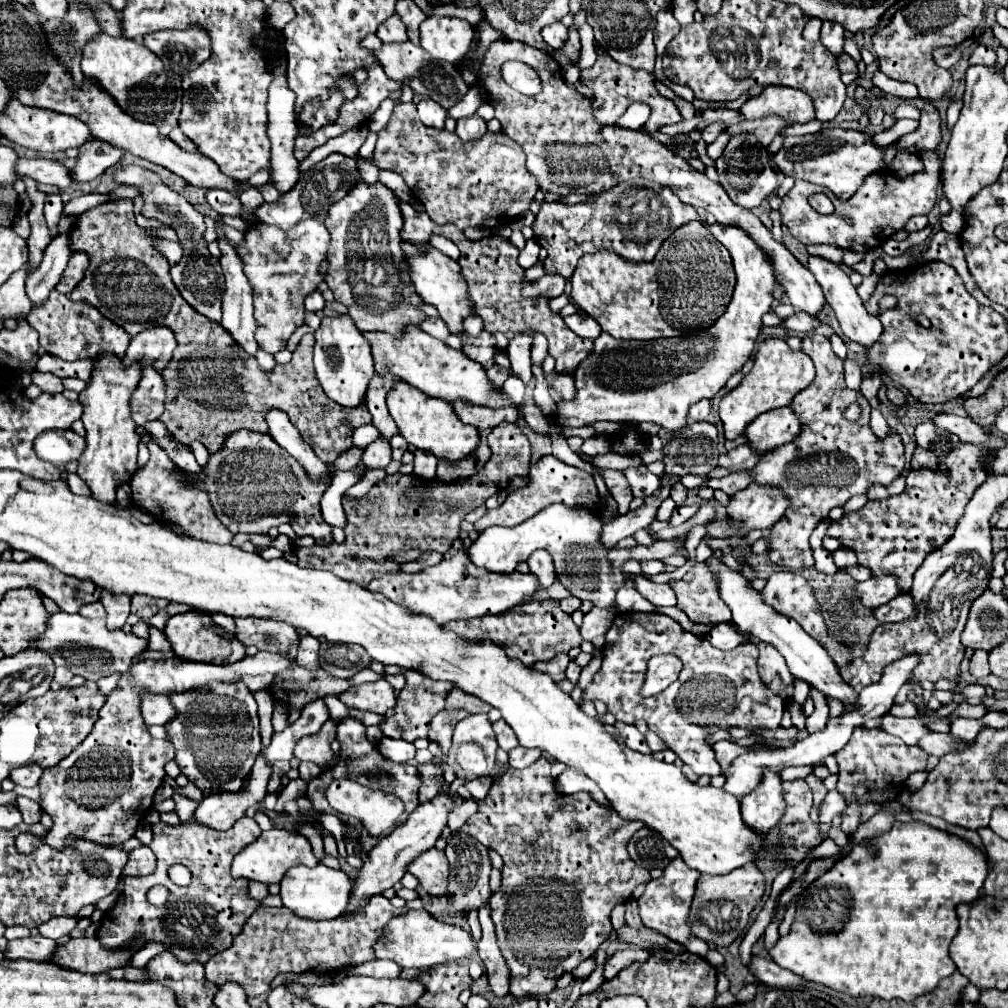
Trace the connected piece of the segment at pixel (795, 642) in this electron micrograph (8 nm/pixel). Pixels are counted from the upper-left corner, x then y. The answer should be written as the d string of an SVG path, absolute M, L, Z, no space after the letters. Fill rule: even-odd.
M710 556L706 562L710 564L712 572L718 574L720 596L722 596L724 602L728 602L728 606L730 606L730 610L732 610L732 620L734 620L734 624L736 624L742 632L752 634L752 636L760 638L762 642L768 642L768 644L776 646L776 650L786 658L786 664L788 664L790 672L792 672L796 678L808 682L810 686L814 686L816 690L820 690L820 692L826 694L828 698L840 700L840 702L844 704L844 708L848 708L848 706L852 706L852 702L856 702L856 694L858 694L858 692L852 690L852 686L848 686L848 684L840 678L840 672L838 672L836 664L832 662L832 658L828 658L826 650L824 650L814 638L810 638L810 636L802 630L802 626L800 626L798 622L794 622L792 618L782 616L782 614L778 614L776 610L772 610L770 606L766 606L766 604L762 602L760 594L758 594L740 574L736 574L736 572L730 570L730 568L726 568L726 566L720 562L720 558Z

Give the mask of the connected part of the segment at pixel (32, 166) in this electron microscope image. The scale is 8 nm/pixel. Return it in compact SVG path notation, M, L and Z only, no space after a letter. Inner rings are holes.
M20 158L16 164L16 172L34 178L40 184L54 184L58 188L68 188L72 186L72 172L64 164L56 160L30 160L30 158Z

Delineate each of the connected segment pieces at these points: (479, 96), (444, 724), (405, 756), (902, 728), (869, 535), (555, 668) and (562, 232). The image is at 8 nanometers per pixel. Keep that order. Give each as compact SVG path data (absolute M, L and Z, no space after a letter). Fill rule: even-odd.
M472 86L470 92L462 98L462 102L456 104L456 110L452 110L452 112L448 112L448 114L450 114L454 120L464 118L464 116L470 116L470 114L474 114L474 112L480 108L482 100L484 100L484 92L476 90L476 86Z
M442 710L440 714L434 716L434 720L432 720L432 724L430 724L430 734L428 734L428 738L434 740L434 742L438 742L440 748L442 748L444 752L448 752L448 746L450 746L450 742L452 742L454 726L456 726L462 718L466 718L466 716L468 716L466 710Z
M382 738L378 742L378 750L382 752L382 756L386 756L392 762L408 762L414 760L416 756L414 744L404 740L394 740L394 738Z
M884 714L884 718L882 718L882 730L886 730L888 734L894 734L898 738L902 738L908 746L918 744L920 738L924 738L924 734L930 734L932 732L922 722L920 716L896 718L896 716L890 716L890 714Z
M962 444L964 454L962 458L974 458L968 464L962 460L964 466L946 466L944 458L940 458L940 472L932 470L910 470L906 476L906 490L898 496L868 502L862 510L844 514L842 520L832 522L828 528L828 536L836 536L842 540L842 546L856 550L858 564L872 570L874 576L880 574L896 574L898 586L908 592L912 586L912 576L924 558L940 548L956 530L956 522L964 512L964 506L970 502L974 490L988 478L986 468L980 466L982 458L990 454L990 450L982 450L978 446ZM934 490L934 492L932 492ZM868 550L874 556L868 556Z
M558 654L554 660L548 660L548 662L538 662L538 664L534 664L534 670L548 674L548 676L550 676L554 682L562 682L562 680L566 678L566 676L564 676L564 670L566 670L568 662L570 662L568 654Z
M626 184L624 190L616 190L616 202L614 198L606 200L606 198L596 198L594 202L584 202L584 204L560 204L560 202L542 202L540 212L532 224L534 230L534 240L546 248L548 256L544 260L544 268L548 274L562 274L566 280L572 276L578 258L582 258L588 252L596 252L596 250L612 250L616 254L620 254L626 260L632 262L642 262L642 260L652 260L658 252L658 248L662 246L662 242L682 224L690 222L690 220L702 220L696 210L684 202L680 202L680 198L676 198L676 194L672 194L672 190L668 188L660 188L656 184L650 186L634 186L634 184Z

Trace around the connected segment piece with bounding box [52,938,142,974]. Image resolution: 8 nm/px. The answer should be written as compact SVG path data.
M74 938L56 948L52 962L70 970L96 974L122 968L140 948L142 946L132 946L132 950L124 950L124 954L112 954L112 950L104 950L104 946L100 946L98 938Z

